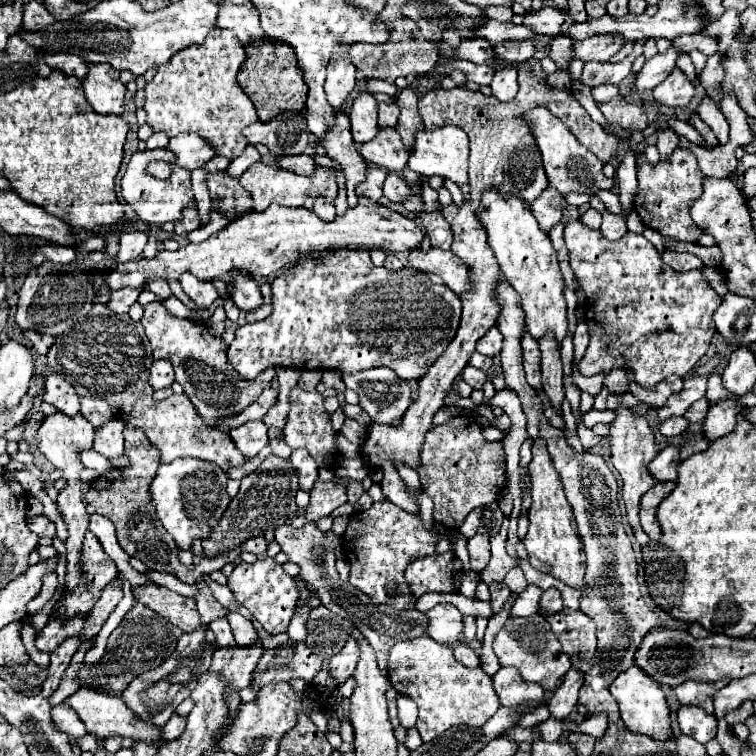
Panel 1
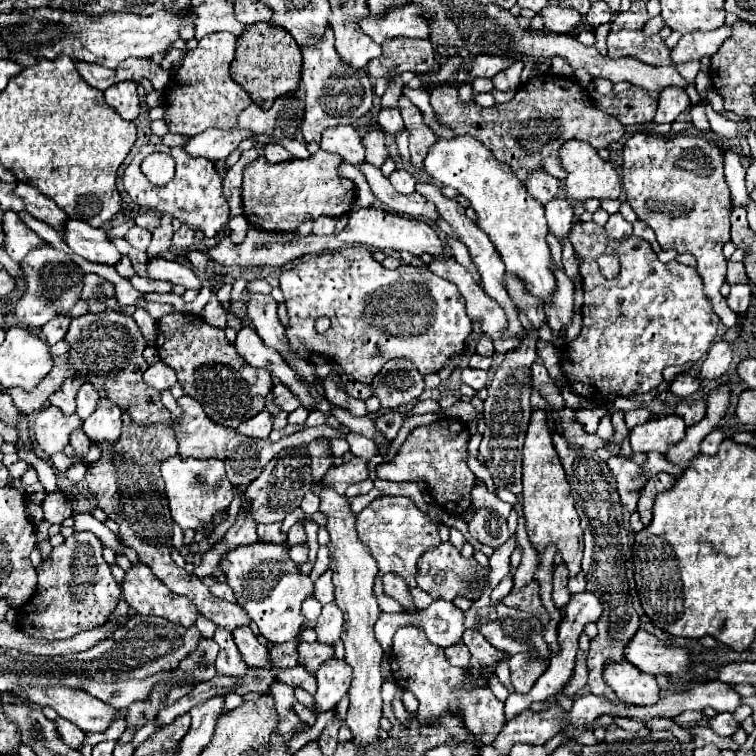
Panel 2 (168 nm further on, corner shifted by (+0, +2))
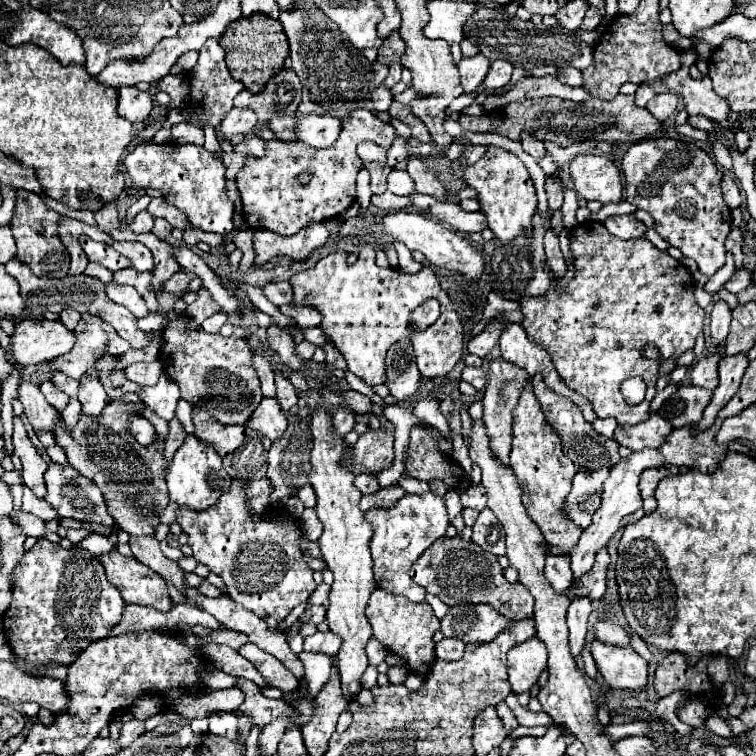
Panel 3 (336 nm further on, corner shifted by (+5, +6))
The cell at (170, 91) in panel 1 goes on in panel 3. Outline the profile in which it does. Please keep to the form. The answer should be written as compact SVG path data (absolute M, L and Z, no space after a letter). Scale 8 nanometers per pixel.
M213 38L209 42L205 42L205 46L199 52L199 60L195 64L195 68L187 74L187 82L189 82L189 98L187 98L187 122L193 126L203 128L205 124L209 126L217 126L221 122L221 118L233 108L233 98L245 88L241 86L241 82L233 80L227 66L225 66L225 50L219 46L219 40Z

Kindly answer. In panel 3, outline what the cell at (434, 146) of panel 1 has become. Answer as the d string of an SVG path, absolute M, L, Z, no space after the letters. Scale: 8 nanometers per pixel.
M489 146L479 162L461 164L459 160L451 160L449 170L463 178L467 186L477 190L477 200L481 204L479 212L485 214L487 226L499 244L509 244L517 236L531 238L531 220L537 212L537 196L525 164L515 154L497 146Z

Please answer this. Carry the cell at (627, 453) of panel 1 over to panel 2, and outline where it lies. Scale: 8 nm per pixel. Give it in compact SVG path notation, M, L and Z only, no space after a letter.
M648 452L648 460L642 464L642 468L646 470L646 478L652 478L654 474L660 474L660 472L668 472L674 476L682 474L682 468L678 464L672 464L664 454L658 454L658 452Z

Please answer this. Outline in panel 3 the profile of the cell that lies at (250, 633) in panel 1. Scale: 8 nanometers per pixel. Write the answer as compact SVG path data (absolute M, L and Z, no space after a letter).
M247 642L245 646L241 646L239 654L243 658L247 658L265 676L269 686L275 686L275 688L279 688L283 692L295 690L299 686L299 682L293 676L293 672L289 668L281 666L281 662L277 662L277 658L273 658L271 654L265 654L257 644Z

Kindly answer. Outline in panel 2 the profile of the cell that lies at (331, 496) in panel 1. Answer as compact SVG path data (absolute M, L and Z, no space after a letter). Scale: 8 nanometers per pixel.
M352 458L348 462L342 462L340 466L332 466L328 470L328 474L324 476L324 482L326 482L326 486L334 488L338 494L344 494L350 484L366 480L368 474L370 474L368 460Z

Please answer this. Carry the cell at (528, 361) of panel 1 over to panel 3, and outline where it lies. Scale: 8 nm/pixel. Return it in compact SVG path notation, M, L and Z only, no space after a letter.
M535 374L531 378L531 384L533 384L533 390L535 390L535 396L541 404L541 410L547 418L547 422L557 430L559 438L561 438L561 444L563 444L563 452L567 458L571 458L577 466L585 466L589 470L597 470L601 466L609 468L613 464L619 462L619 444L613 440L613 438L605 438L601 434L597 434L593 430L593 426L589 422L585 422L581 410L569 402L569 398L563 398L559 394L555 394L553 390L549 390L549 386L545 386L541 374Z

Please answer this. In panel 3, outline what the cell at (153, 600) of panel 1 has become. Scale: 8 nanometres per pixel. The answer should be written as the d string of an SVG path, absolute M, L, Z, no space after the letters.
M117 550L103 554L99 560L109 582L119 588L125 602L149 606L159 612L169 612L173 608L167 584L157 572L149 570L135 558L119 554Z

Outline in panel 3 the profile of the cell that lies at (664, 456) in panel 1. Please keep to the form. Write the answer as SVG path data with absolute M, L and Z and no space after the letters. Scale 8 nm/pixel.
M745 352L737 354L737 356L725 356L725 358L721 358L721 362L719 362L719 386L713 390L711 402L705 408L701 422L693 424L691 434L699 434L699 430L705 430L705 428L709 428L713 424L713 420L719 414L719 410L739 390L739 384L741 384L741 378L743 378L745 370L747 370L747 364L749 364L749 360L747 360Z

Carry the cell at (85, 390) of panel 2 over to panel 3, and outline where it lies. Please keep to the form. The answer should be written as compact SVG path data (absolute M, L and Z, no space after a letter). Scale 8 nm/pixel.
M55 372L55 374L51 376L51 382L53 382L61 392L65 392L69 398L77 398L79 380L73 380L73 378L69 378L69 376L61 374L61 372Z

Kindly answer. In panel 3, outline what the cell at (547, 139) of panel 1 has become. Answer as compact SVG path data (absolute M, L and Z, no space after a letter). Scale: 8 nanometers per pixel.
M577 154L571 162L571 180L585 200L619 202L623 198L621 172L603 154Z

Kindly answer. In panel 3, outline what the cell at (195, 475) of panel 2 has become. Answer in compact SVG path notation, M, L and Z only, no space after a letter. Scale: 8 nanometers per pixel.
M187 436L183 446L173 454L171 464L167 466L167 488L169 488L169 500L177 506L187 506L191 510L205 510L211 504L217 502L225 490L231 486L231 476L221 466L221 456L209 446L199 442L195 436Z

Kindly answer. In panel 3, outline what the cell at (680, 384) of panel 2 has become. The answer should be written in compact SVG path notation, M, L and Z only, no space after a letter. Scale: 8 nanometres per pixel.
M711 354L705 360L699 360L691 368L691 384L713 390L717 386L717 364L719 364L719 354Z

